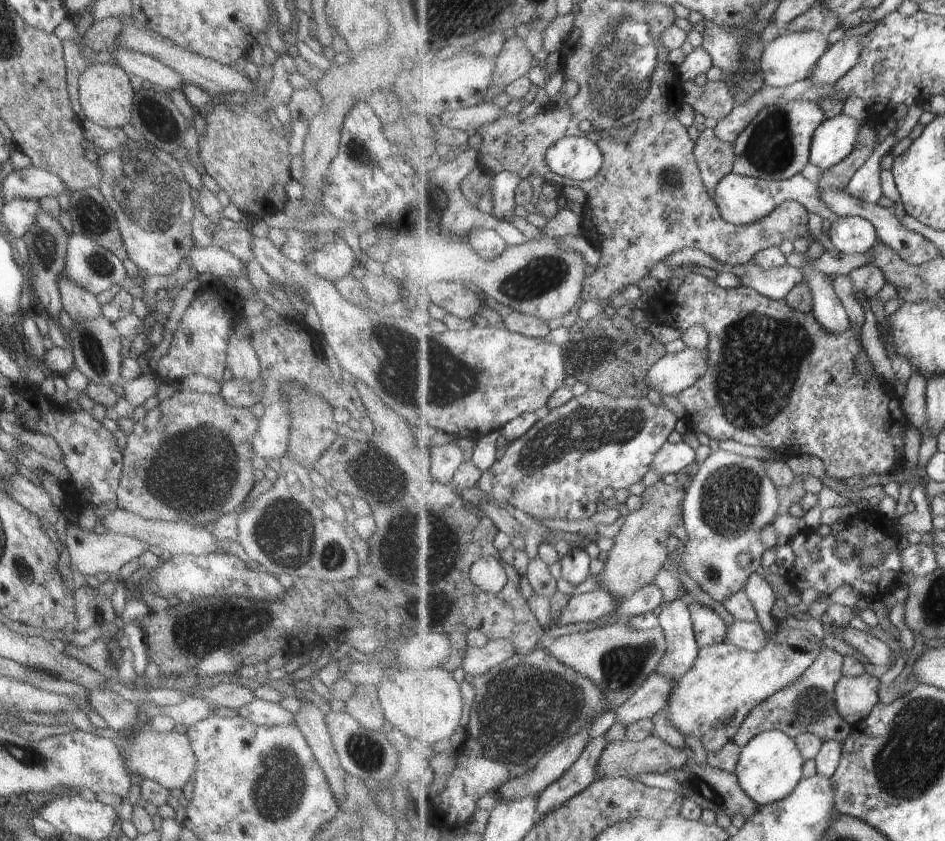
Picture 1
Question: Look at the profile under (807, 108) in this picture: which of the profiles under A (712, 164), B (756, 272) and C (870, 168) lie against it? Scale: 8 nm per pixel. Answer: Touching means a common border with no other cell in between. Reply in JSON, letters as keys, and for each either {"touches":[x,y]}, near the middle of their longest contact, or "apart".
{"A":{"touches":[735,156]},"B":"apart","C":"apart"}

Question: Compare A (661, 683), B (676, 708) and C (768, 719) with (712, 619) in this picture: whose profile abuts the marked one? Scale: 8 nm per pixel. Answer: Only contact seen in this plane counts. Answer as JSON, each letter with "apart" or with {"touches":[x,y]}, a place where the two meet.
{"A":"apart","B":{"touches":[711,644]},"C":"apart"}

